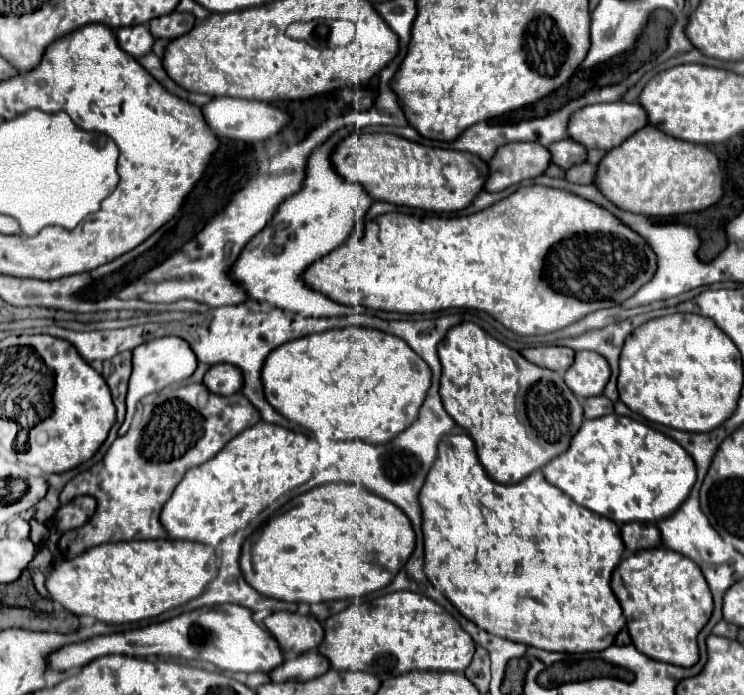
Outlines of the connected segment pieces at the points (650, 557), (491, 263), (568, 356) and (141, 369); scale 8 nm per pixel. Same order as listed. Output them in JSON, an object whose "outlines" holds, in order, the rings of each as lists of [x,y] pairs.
{"outlines":[[[[639,550],[613,572],[611,588],[621,602],[627,630],[637,650],[649,658],[691,668],[699,662],[697,634],[713,614],[713,596],[701,568],[671,550]]],[[[523,186],[515,194],[493,204],[491,208],[485,208],[485,210],[481,210],[477,214],[469,214],[469,216],[441,218],[441,216],[407,216],[407,214],[399,214],[399,212],[383,214],[379,218],[379,222],[377,220],[367,222],[361,238],[351,236],[343,246],[339,246],[331,254],[323,256],[321,260],[313,262],[305,270],[303,280],[313,290],[323,292],[325,296],[329,296],[341,304],[347,304],[347,306],[357,306],[357,304],[367,302],[367,308],[373,308],[373,310],[405,312],[405,314],[425,314],[425,312],[437,312],[437,310],[445,310],[445,308],[463,308],[465,306],[465,308],[489,312],[505,328],[509,328],[521,336],[543,336],[543,334],[557,332],[557,330],[585,318],[587,314],[591,314],[595,310],[613,308],[617,304],[623,304],[625,300],[629,300],[629,296],[633,296],[641,286],[645,286],[653,278],[655,270],[657,270],[657,256],[655,256],[653,248],[649,248],[649,242],[645,238],[641,238],[641,234],[631,232],[631,228],[621,224],[621,220],[615,220],[615,216],[609,210],[605,210],[605,208],[597,206],[595,202],[589,202],[581,196],[575,196],[573,192],[567,192],[567,190],[547,188],[547,186]]],[[[539,346],[539,348],[525,348],[521,350],[521,354],[541,366],[541,368],[549,368],[555,370],[559,374],[563,374],[575,360],[575,350],[571,348],[563,348],[563,346]]],[[[165,336],[165,338],[155,338],[155,340],[149,340],[141,346],[137,346],[133,350],[133,374],[131,374],[131,380],[129,380],[129,392],[127,392],[127,418],[121,426],[121,434],[127,432],[129,428],[129,422],[131,422],[131,416],[135,412],[135,406],[137,402],[151,394],[151,392],[157,392],[157,390],[163,390],[165,386],[169,384],[175,384],[175,382],[181,382],[181,380],[187,380],[197,368],[197,358],[193,354],[193,350],[189,348],[189,344],[179,338],[179,336]]]]}

